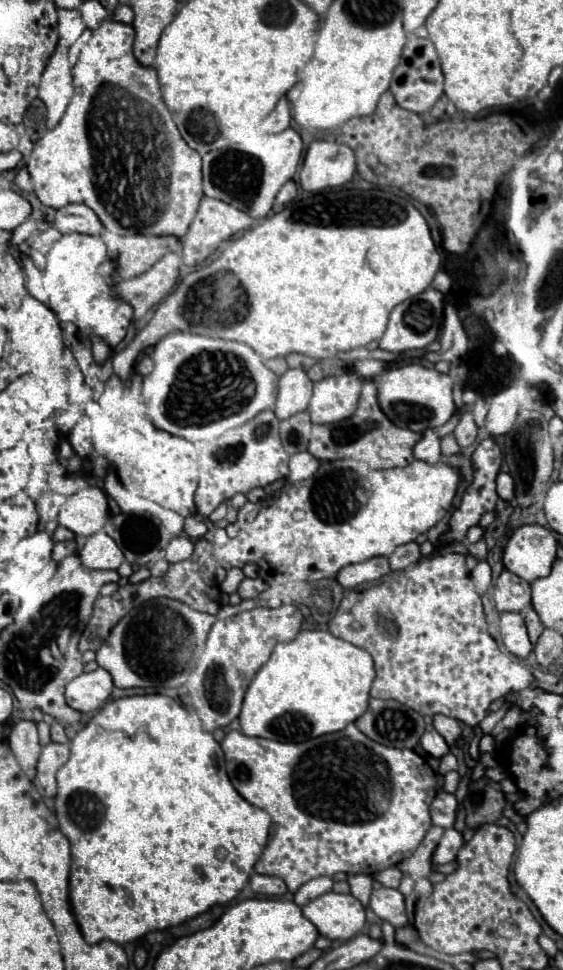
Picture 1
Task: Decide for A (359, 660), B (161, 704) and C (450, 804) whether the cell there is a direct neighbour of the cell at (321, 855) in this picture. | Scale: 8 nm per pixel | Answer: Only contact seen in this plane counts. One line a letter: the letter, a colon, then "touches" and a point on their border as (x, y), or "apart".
A: touches (292, 741)
B: touches (249, 803)
C: touches (429, 808)

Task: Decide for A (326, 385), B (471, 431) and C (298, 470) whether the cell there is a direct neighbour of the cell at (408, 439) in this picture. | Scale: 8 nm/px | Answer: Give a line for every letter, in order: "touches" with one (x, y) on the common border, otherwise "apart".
A: touches (343, 419)
B: apart
C: touches (314, 456)

